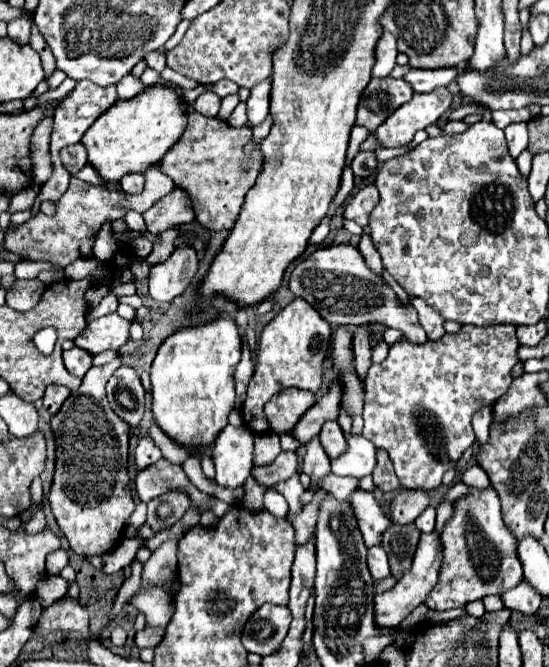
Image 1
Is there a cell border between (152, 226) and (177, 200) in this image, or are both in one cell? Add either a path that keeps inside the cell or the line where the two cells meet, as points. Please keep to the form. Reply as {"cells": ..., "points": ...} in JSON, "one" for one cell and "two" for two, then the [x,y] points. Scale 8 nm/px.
{"cells":"one","points":[[153,226]]}

